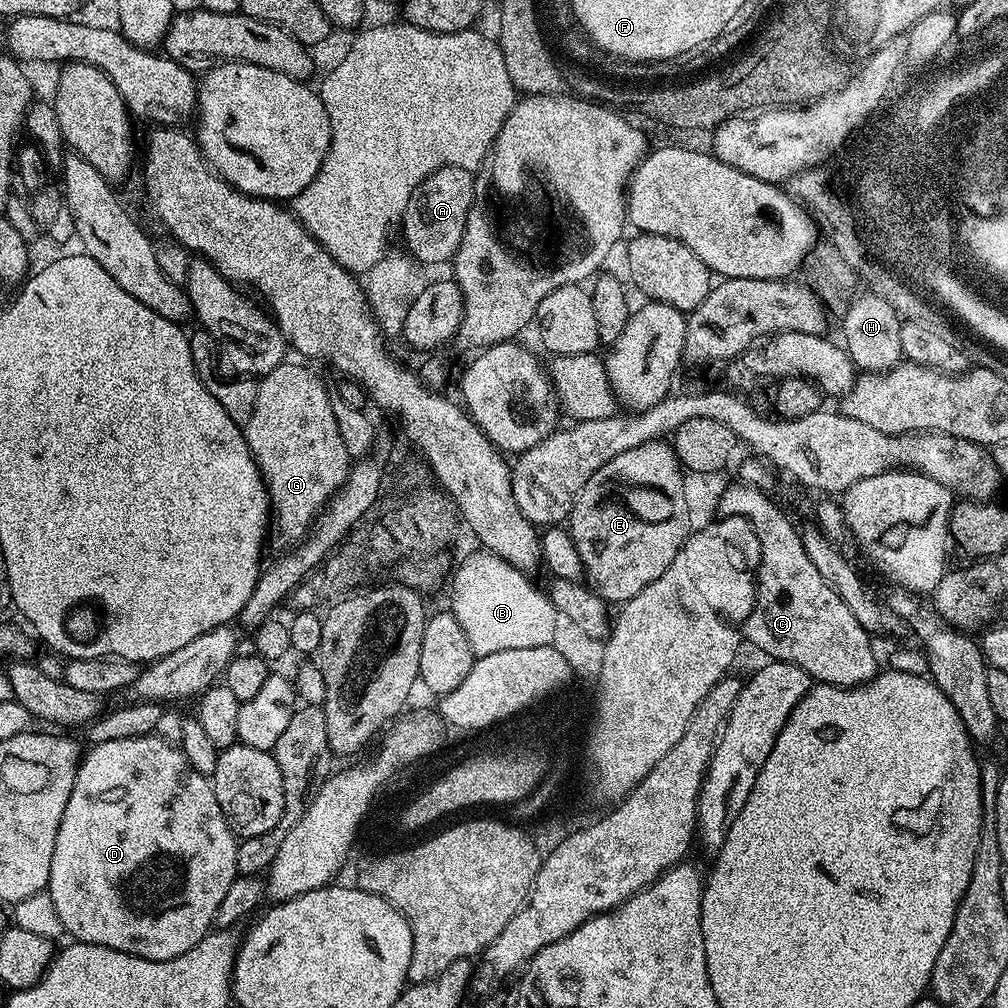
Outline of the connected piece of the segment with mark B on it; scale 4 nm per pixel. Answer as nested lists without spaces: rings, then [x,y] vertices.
[[[487,550],[472,552],[460,564],[456,577],[452,580],[452,604],[450,611],[456,615],[462,630],[466,630],[466,638],[470,638],[470,646],[477,657],[489,656],[498,650],[522,650],[530,646],[546,646],[555,641],[556,607],[548,599],[547,591],[535,588],[529,577],[510,566],[501,556]]]

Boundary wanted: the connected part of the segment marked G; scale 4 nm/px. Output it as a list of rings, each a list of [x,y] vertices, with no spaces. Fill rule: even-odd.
[[[285,362],[279,364],[276,368],[270,369],[263,373],[264,381],[259,381],[256,389],[256,405],[252,411],[252,417],[248,419],[246,425],[246,435],[248,445],[252,451],[252,456],[256,459],[257,466],[260,467],[260,475],[264,477],[264,484],[268,487],[268,498],[270,501],[270,528],[276,532],[276,540],[284,546],[295,546],[307,536],[312,524],[315,523],[317,516],[320,515],[328,499],[333,496],[339,488],[344,485],[348,477],[348,469],[350,467],[350,457],[346,454],[346,446],[342,443],[342,434],[338,431],[338,418],[334,418],[334,410],[332,409],[333,397],[328,396],[328,388],[311,372],[308,368],[303,368],[300,364],[291,364]]]

